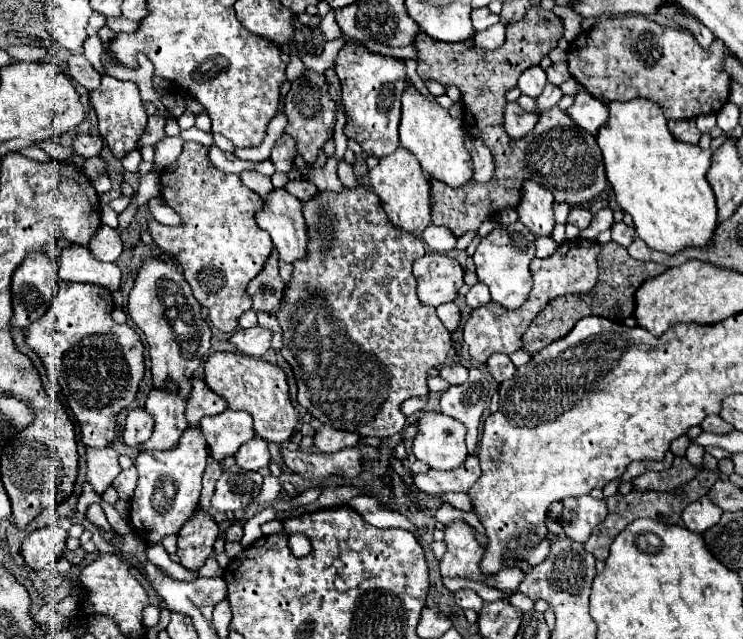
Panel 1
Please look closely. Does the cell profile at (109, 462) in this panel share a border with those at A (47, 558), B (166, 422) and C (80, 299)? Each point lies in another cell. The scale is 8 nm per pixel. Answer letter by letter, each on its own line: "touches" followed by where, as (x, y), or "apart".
A: apart
B: apart
C: touches (98, 448)

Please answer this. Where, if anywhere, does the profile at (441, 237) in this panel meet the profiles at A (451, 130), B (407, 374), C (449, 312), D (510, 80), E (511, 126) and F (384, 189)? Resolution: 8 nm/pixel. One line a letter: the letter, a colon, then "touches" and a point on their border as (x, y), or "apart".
A: apart
B: touches (422, 240)
C: apart
D: touches (447, 227)
E: apart
F: touches (425, 228)

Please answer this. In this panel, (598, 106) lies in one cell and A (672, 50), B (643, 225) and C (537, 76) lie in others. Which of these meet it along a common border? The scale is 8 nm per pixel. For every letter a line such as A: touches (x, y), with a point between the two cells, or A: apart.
A: touches (595, 96)
B: touches (605, 120)
C: apart

